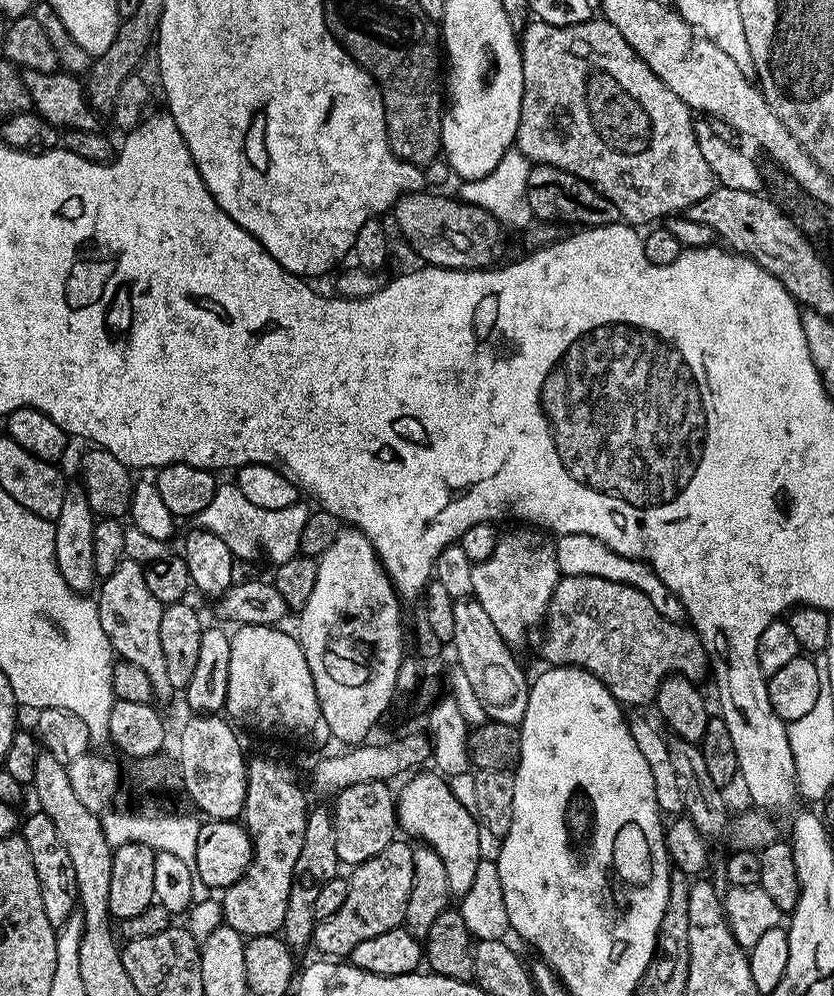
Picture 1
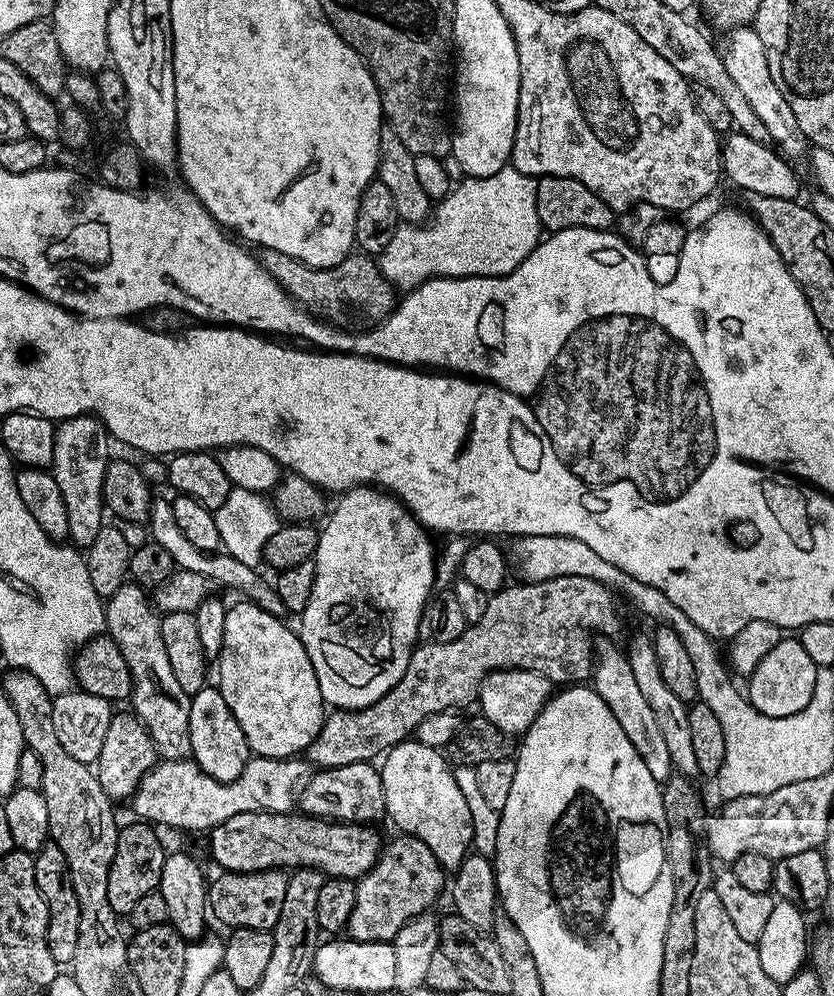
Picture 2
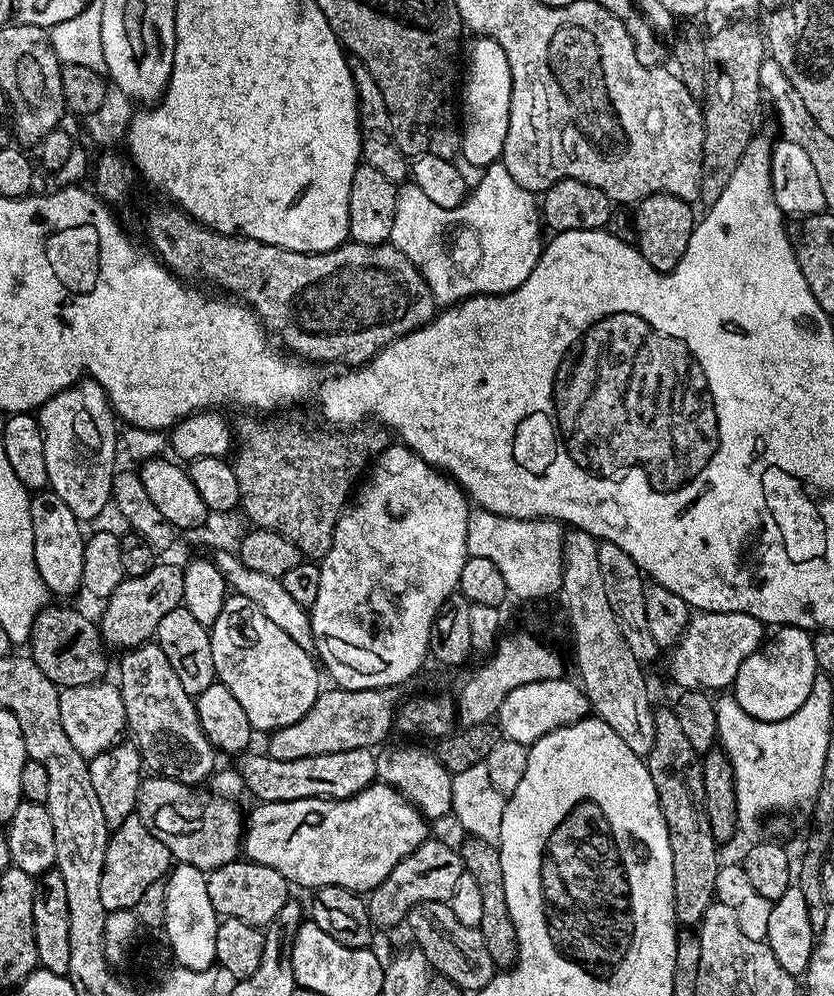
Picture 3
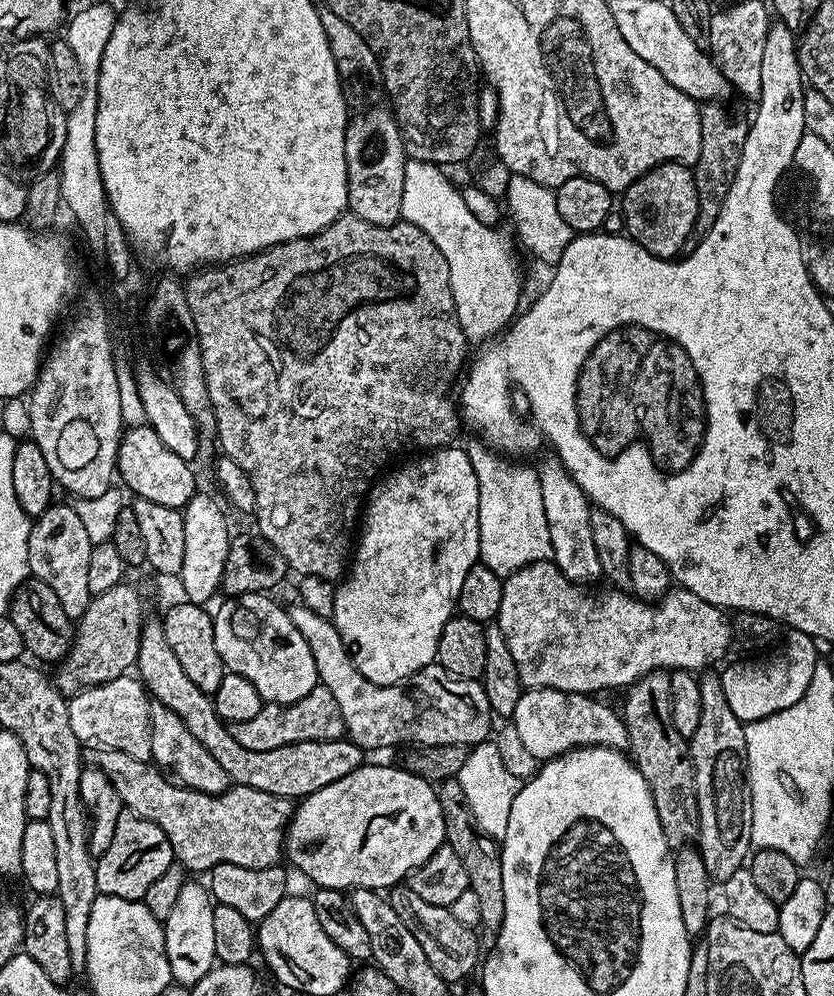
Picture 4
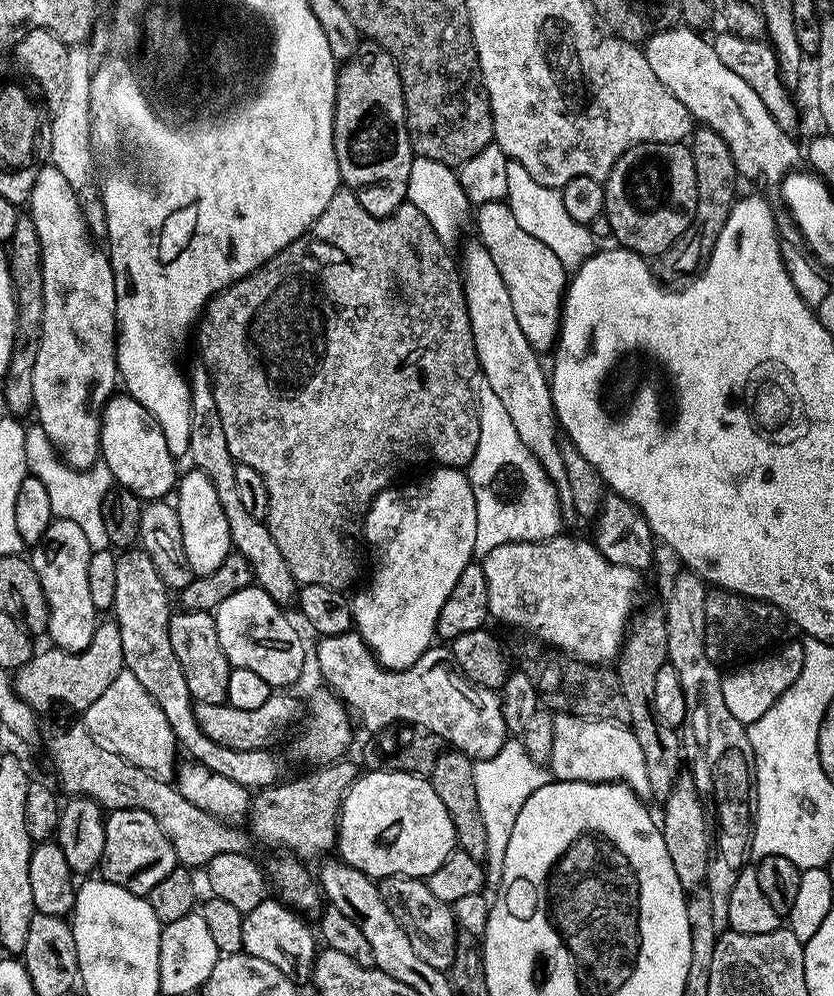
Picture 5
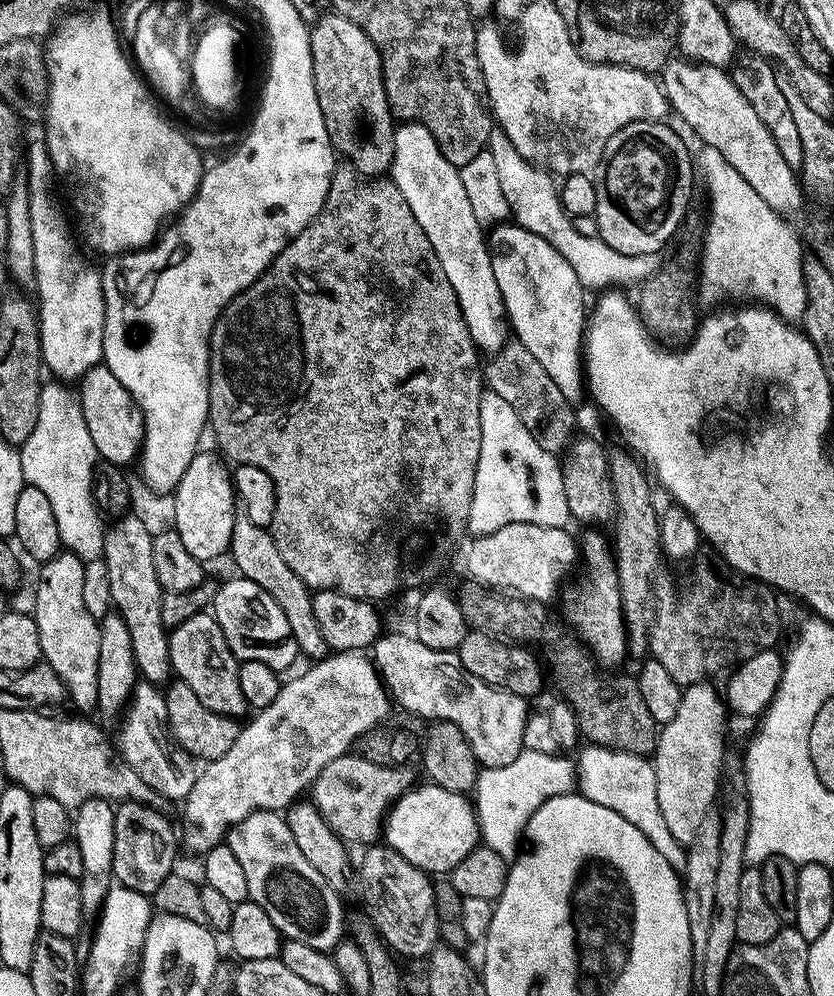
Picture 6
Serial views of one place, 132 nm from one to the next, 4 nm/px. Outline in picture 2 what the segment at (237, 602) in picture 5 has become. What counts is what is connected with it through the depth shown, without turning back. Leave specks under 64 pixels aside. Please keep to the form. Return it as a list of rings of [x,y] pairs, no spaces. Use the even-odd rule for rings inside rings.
[[[251,602],[231,605],[226,614],[226,631],[222,633],[222,650],[218,657],[218,687],[226,706],[238,718],[242,734],[255,755],[286,760],[301,755],[324,725],[326,705],[318,686],[318,674],[306,654],[304,643],[295,631]]]

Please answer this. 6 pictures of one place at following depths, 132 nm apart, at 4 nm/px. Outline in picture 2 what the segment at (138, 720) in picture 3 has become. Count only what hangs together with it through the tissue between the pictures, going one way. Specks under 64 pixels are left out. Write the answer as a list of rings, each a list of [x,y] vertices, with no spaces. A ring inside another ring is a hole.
[[[126,582],[113,596],[107,597],[104,605],[104,626],[107,635],[122,650],[126,666],[130,666],[132,679],[131,711],[146,726],[150,738],[156,747],[157,757],[165,760],[186,760],[191,757],[190,746],[190,702],[191,696],[178,686],[174,678],[174,669],[170,667],[170,658],[166,646],[162,643],[160,616],[149,593],[139,584]]]

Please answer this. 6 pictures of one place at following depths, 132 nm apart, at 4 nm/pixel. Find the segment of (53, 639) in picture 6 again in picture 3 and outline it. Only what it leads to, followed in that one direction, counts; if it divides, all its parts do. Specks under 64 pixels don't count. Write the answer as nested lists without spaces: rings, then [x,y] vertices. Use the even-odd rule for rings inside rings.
[[[40,490],[30,499],[30,522],[34,526],[34,562],[38,566],[38,574],[42,574],[42,582],[46,582],[49,593],[56,596],[72,596],[82,588],[82,554],[84,553],[85,533],[80,533],[81,521],[77,520],[74,510],[58,498],[51,490]]]

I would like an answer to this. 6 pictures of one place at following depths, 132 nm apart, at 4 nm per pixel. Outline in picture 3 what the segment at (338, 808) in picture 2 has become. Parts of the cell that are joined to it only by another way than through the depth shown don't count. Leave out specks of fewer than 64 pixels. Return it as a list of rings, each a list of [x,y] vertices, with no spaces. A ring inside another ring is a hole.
[[[371,748],[358,750],[338,750],[338,754],[314,754],[310,758],[279,760],[263,751],[248,750],[235,761],[234,767],[241,772],[249,793],[253,792],[257,801],[290,802],[302,798],[322,798],[323,800],[345,800],[371,784],[377,783],[376,752]]]

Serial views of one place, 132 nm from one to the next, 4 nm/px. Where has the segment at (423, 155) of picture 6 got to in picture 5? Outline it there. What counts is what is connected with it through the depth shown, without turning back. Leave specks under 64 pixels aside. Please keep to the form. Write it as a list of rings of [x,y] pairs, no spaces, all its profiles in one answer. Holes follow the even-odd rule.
[[[472,238],[472,241],[464,248],[462,279],[466,306],[470,314],[470,330],[474,334],[476,363],[482,373],[482,380],[484,376],[483,383],[490,390],[494,390],[494,394],[498,394],[499,400],[502,401],[502,406],[506,406],[510,418],[514,421],[514,428],[518,430],[518,436],[522,438],[522,442],[526,442],[526,446],[534,454],[534,458],[538,458],[542,470],[546,470],[546,474],[555,484],[561,505],[571,505],[572,495],[566,478],[564,448],[562,443],[560,444],[559,438],[556,437],[558,421],[552,405],[552,386],[546,375],[545,365],[544,368],[540,365],[541,357],[530,346],[530,342],[526,342],[526,334],[522,334],[522,329],[518,326],[518,317],[514,314],[514,306],[510,302],[510,293],[506,291],[506,282],[502,282],[502,274],[498,274],[498,266],[494,266],[494,258],[490,258],[486,246],[482,246],[479,239]]]

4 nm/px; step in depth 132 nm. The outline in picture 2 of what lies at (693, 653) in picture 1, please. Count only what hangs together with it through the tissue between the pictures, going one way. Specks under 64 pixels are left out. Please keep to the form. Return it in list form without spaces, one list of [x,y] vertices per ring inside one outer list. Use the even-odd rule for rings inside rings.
[[[563,576],[562,578],[519,583],[509,583],[501,588],[499,592],[491,593],[486,602],[486,610],[483,611],[482,618],[478,622],[467,625],[464,633],[460,637],[454,638],[454,642],[442,642],[441,644],[433,644],[431,642],[425,642],[425,644],[424,642],[417,643],[416,647],[412,649],[412,657],[406,666],[406,674],[402,674],[400,681],[385,696],[378,698],[378,702],[374,702],[365,708],[329,711],[325,715],[324,725],[318,734],[318,738],[314,738],[314,742],[310,742],[310,746],[306,749],[306,759],[309,765],[315,766],[317,769],[337,768],[338,766],[350,766],[350,762],[362,762],[363,760],[372,762],[377,758],[383,757],[388,749],[409,739],[422,722],[422,718],[430,718],[430,714],[438,714],[439,712],[461,710],[460,708],[466,707],[471,700],[473,703],[479,697],[480,684],[488,676],[488,673],[499,672],[502,668],[534,670],[534,674],[542,674],[542,678],[546,678],[554,686],[580,686],[585,682],[591,681],[594,663],[594,637],[599,634],[604,638],[616,638],[616,635],[620,632],[620,608],[616,605],[617,593],[609,588],[608,585],[598,582],[594,578],[578,578],[577,576]]]

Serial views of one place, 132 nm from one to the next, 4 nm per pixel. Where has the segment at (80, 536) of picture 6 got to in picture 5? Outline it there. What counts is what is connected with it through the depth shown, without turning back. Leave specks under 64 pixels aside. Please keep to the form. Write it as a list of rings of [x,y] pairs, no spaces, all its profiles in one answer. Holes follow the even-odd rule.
[[[39,426],[29,427],[25,434],[26,462],[28,472],[46,486],[46,494],[50,497],[50,510],[57,520],[74,522],[86,534],[86,542],[90,542],[93,552],[100,552],[109,547],[106,538],[106,525],[102,523],[102,502],[106,494],[114,486],[110,470],[103,462],[97,462],[83,470],[72,468],[60,457],[52,439]]]

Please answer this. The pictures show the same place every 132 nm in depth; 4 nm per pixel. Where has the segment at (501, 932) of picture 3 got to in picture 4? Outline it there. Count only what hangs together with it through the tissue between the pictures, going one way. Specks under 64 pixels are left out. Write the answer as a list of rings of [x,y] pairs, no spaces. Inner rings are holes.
[[[459,779],[446,780],[439,785],[438,795],[444,819],[444,838],[449,846],[458,854],[462,866],[466,866],[468,888],[474,890],[478,898],[480,910],[479,927],[485,928],[489,934],[499,932],[502,918],[506,914],[506,898],[502,890],[502,858],[500,844],[492,837],[484,835],[476,826],[476,819],[470,810],[470,802],[466,802],[466,793],[462,791]]]

